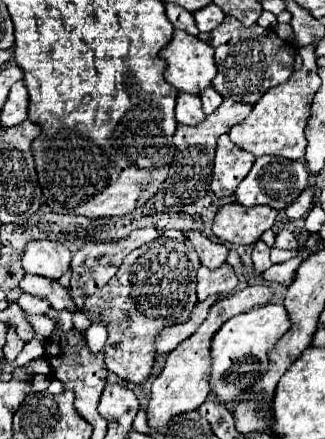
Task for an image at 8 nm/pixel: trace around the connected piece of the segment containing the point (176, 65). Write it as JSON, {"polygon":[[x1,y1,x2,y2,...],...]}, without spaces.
{"polygon":[[183,30,173,32,173,40,159,50,159,56,167,62,165,80,181,92,199,94,217,74,213,48]]}

